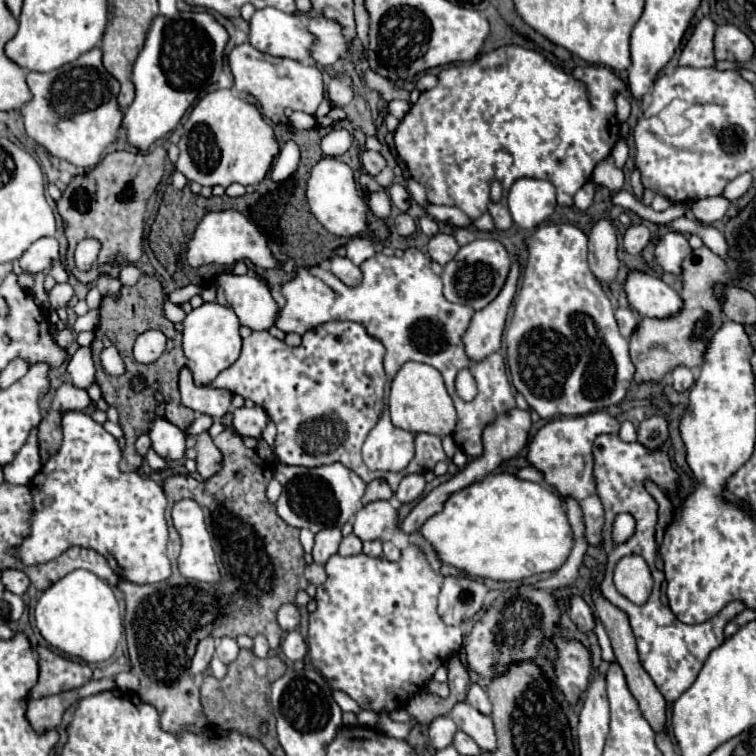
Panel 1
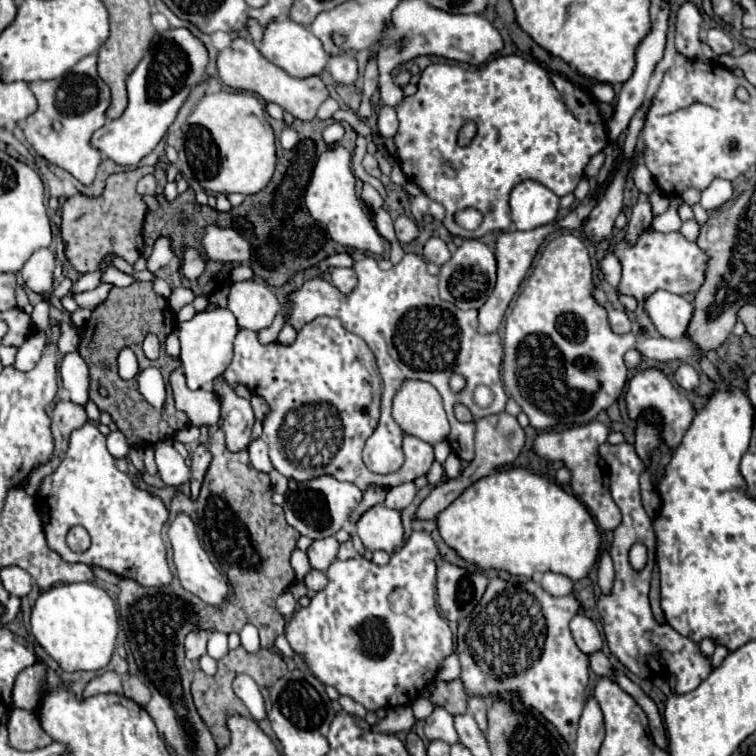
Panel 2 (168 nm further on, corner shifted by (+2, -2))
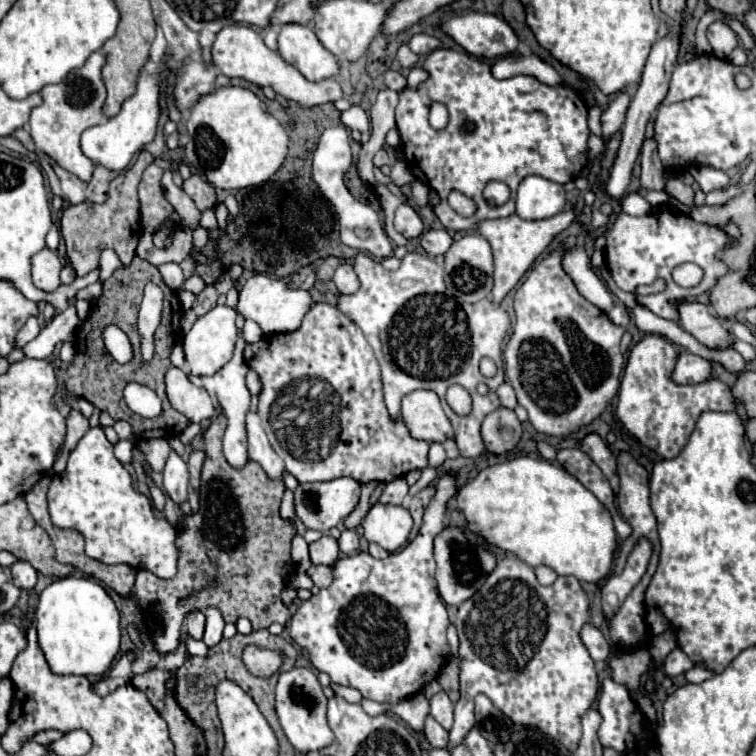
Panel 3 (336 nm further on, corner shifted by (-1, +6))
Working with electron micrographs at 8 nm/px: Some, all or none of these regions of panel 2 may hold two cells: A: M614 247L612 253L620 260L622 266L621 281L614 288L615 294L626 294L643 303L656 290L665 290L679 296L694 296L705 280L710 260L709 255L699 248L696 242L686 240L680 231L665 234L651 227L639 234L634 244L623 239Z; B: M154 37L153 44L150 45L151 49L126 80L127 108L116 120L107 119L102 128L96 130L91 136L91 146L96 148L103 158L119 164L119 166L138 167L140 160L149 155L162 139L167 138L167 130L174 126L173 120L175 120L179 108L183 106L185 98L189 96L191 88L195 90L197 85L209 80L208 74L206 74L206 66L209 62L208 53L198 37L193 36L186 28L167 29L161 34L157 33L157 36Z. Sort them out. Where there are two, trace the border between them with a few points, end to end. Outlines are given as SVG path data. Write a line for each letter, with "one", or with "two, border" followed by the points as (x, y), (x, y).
A: one
B: one

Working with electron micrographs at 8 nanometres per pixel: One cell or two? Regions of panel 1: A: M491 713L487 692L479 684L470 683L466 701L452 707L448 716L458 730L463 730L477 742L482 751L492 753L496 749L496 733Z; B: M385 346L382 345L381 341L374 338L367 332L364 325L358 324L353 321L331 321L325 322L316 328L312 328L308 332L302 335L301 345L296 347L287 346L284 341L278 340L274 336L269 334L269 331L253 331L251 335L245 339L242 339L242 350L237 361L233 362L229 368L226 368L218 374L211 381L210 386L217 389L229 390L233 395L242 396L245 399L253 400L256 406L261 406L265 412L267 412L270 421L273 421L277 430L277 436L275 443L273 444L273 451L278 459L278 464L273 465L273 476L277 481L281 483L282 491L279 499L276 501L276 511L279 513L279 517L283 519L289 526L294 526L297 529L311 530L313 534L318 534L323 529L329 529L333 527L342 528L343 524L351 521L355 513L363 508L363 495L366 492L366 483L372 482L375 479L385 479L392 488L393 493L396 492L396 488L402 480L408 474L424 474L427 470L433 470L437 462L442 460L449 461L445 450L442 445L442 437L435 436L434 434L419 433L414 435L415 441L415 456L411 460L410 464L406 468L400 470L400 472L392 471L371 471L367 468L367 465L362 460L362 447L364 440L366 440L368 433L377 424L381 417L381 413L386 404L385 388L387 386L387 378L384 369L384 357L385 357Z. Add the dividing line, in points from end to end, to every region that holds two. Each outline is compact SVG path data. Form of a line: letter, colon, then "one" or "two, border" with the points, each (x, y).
A: two, border (466, 701), (482, 713), (489, 715)
B: two, border (279, 463), (314, 467), (324, 463), (339, 461), (355, 472), (365, 483)

